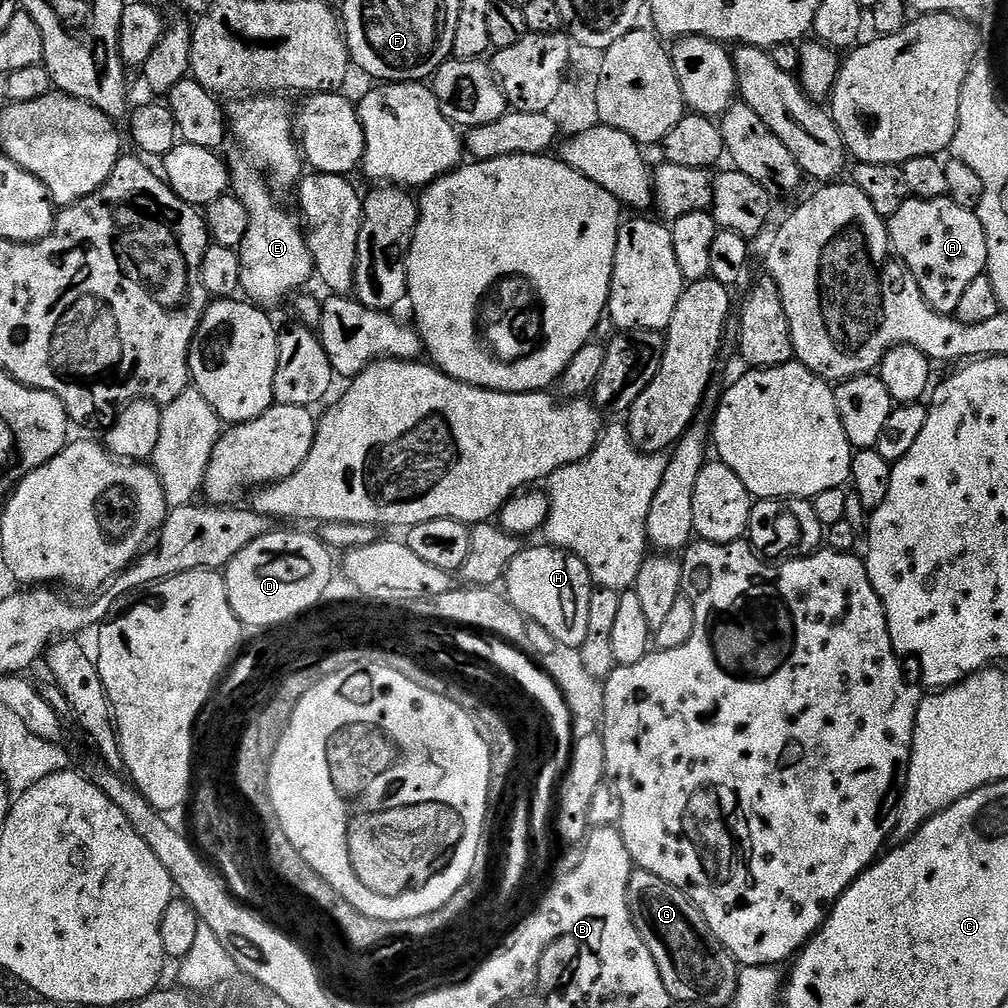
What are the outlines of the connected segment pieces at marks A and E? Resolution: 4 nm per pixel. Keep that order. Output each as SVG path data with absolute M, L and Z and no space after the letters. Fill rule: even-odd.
M910 198L894 215L887 217L886 223L895 255L918 282L928 305L935 312L955 314L962 290L974 278L985 275L988 267L988 235L979 215L947 198Z
M257 94L237 99L233 103L236 105L226 112L227 131L232 140L236 139L236 161L230 164L230 188L242 206L246 206L246 214L250 216L246 238L242 238L238 249L242 266L240 286L243 295L260 306L282 303L288 295L291 297L299 293L303 289L300 287L314 276L313 260L305 240L305 226L301 217L295 211L292 213L284 201L284 191L295 189L302 179L302 153L296 139L294 108L284 100L287 99L276 94Z

